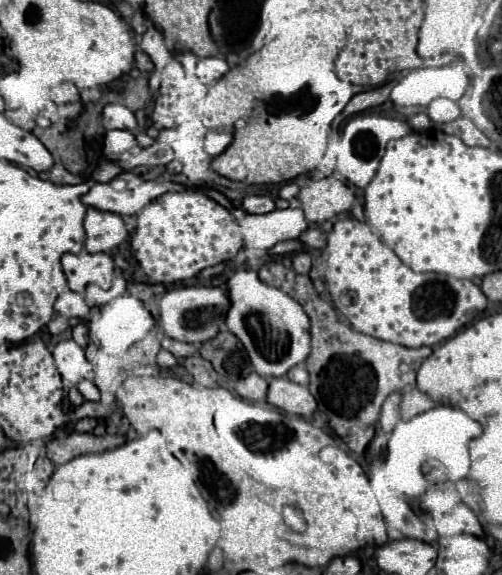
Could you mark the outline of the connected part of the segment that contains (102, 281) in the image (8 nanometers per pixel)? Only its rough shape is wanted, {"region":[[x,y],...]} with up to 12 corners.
{"region":[[65,254],[61,258],[69,290],[83,294],[95,282],[111,288],[109,254]]}

